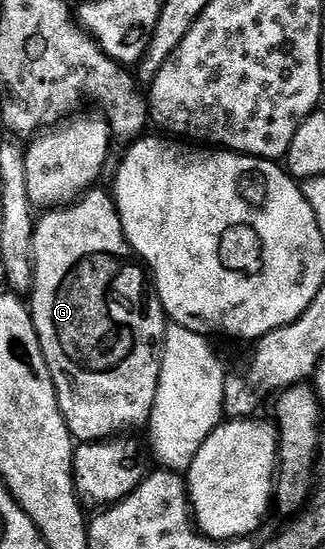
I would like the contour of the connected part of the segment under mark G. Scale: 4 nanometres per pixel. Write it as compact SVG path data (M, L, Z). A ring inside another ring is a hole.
M92 188L81 193L65 210L52 208L49 214L39 215L36 230L32 233L32 288L30 291L30 309L32 323L38 332L40 347L44 353L44 359L48 365L48 371L52 377L52 383L58 396L58 404L62 416L66 420L68 430L76 440L106 440L122 426L135 427L137 422L148 422L152 413L154 396L158 392L158 376L162 361L162 347L164 345L166 315L164 305L160 303L160 297L156 291L156 282L150 277L150 271L144 265L139 254L133 250L124 234L120 214L116 211L116 199L111 193Z

